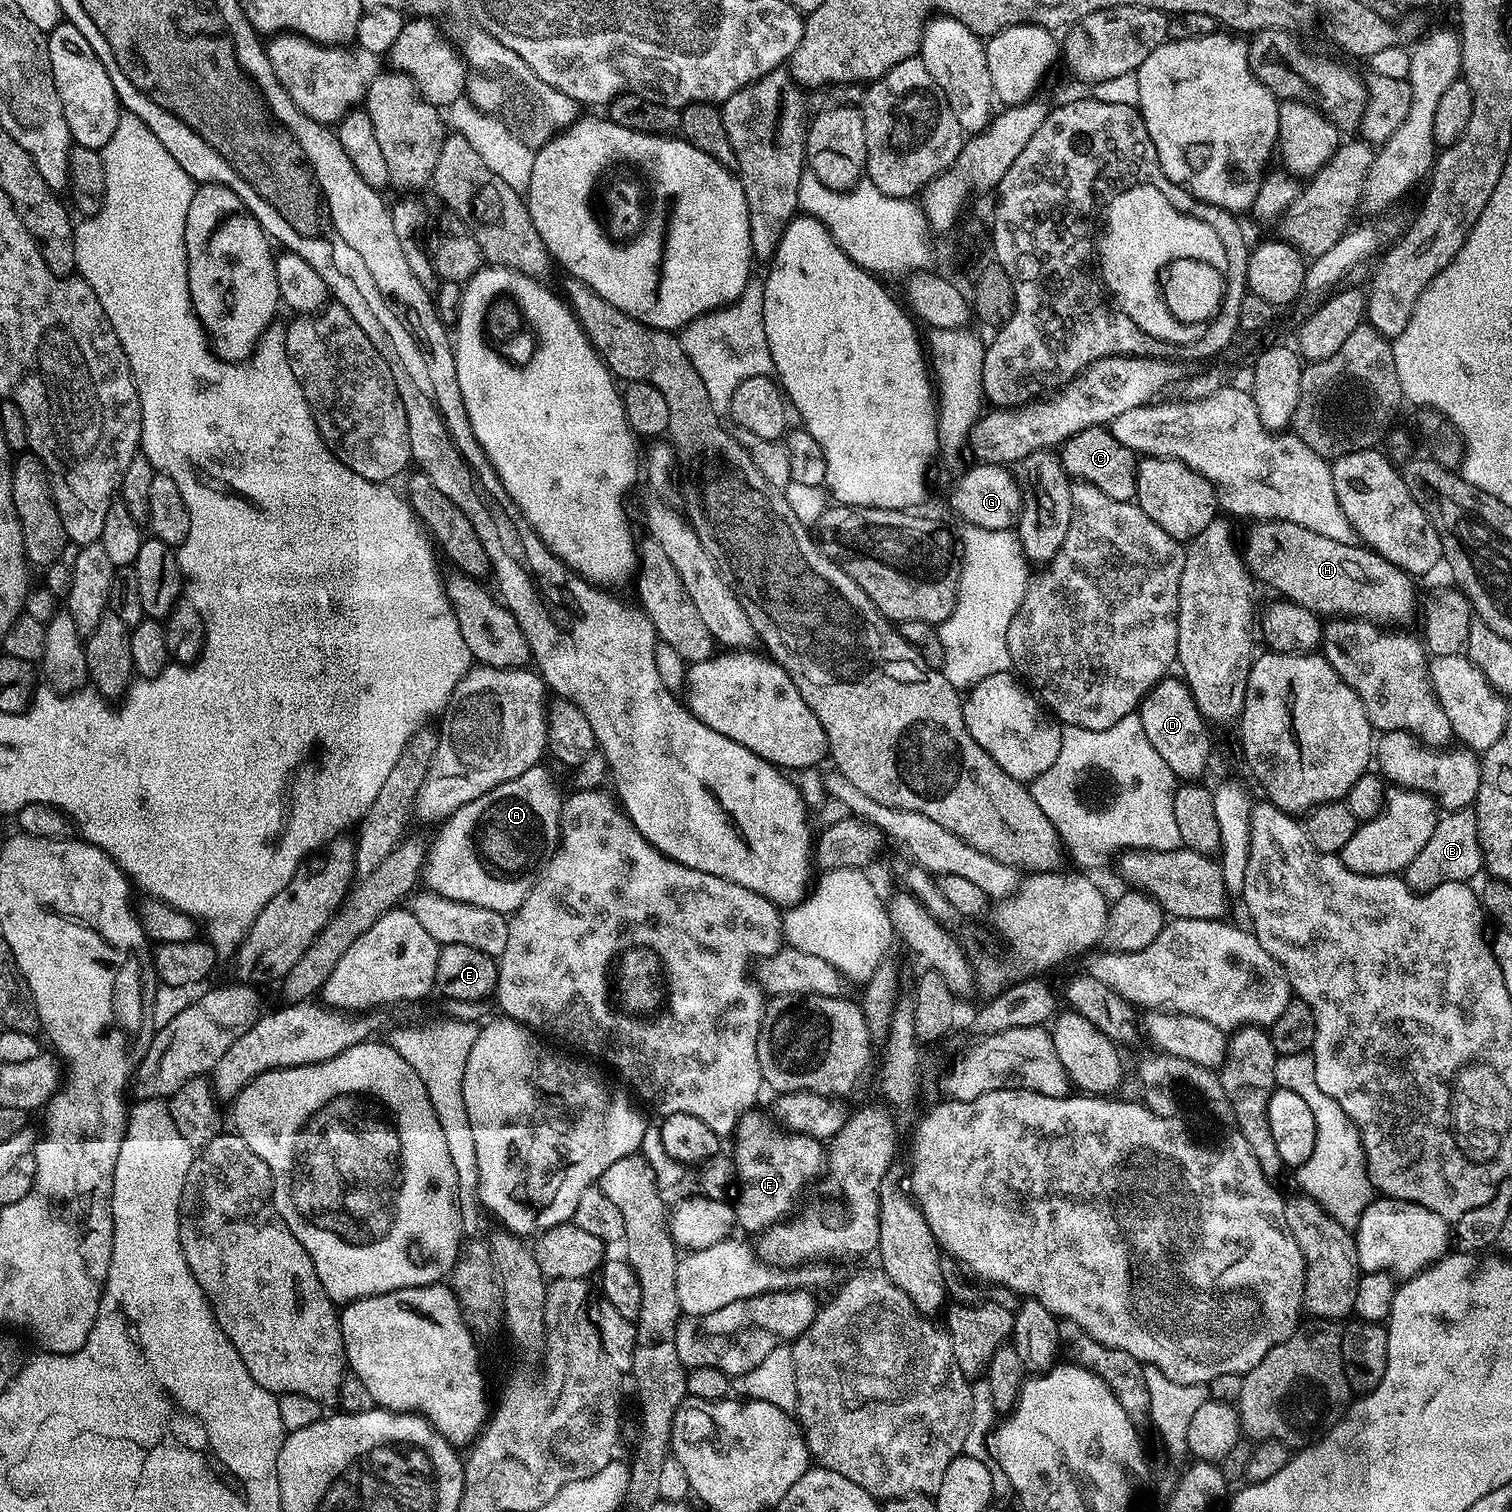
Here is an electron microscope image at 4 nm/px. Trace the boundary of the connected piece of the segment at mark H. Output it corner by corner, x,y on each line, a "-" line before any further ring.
1265,520
1253,523
1251,527
1244,546
1242,542
1244,567
1253,581
1260,583
1261,580
1283,599
1292,600
1298,606
1306,606
1306,610
1324,618
1359,618
1373,622
1391,622
1396,626
1403,625
1400,624
1403,620
1410,619
1415,608
1417,611
1418,600
1412,597
1413,577
1383,560
1371,548
1359,543
1334,542
1330,538
1322,538
1322,534
1314,534
1314,530
1306,530
1306,526
1285,520

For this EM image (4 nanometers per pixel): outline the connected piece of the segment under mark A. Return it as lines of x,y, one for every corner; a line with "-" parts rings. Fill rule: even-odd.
537,766
526,770
517,780
506,782
474,802
466,802
447,820
439,825
440,834
432,842
426,861
426,884
431,891
451,900
482,906
505,914
515,913
526,902
530,890
539,882
546,865
560,847
560,805
562,795
556,780

